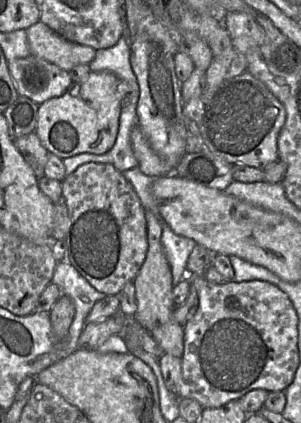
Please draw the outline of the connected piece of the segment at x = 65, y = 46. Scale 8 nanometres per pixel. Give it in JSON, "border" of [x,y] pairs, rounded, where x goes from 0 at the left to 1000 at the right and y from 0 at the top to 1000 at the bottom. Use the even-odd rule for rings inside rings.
{"border":[[[136,50],[96,61],[86,69],[86,80],[96,111],[103,116],[103,130],[150,139],[223,170],[266,151],[296,154],[319,130],[322,118],[312,113],[246,102],[216,92]]]}

